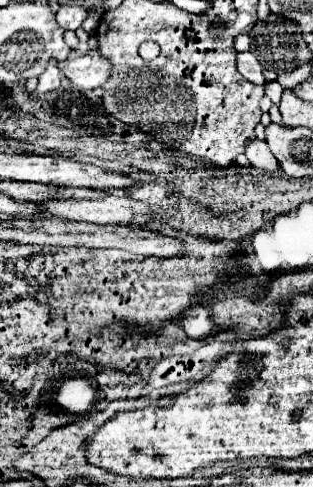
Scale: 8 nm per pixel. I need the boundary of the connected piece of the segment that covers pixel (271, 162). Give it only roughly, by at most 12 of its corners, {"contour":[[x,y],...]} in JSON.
{"contour":[[251,138],[245,146],[249,162],[275,172],[277,158],[265,140]]}

